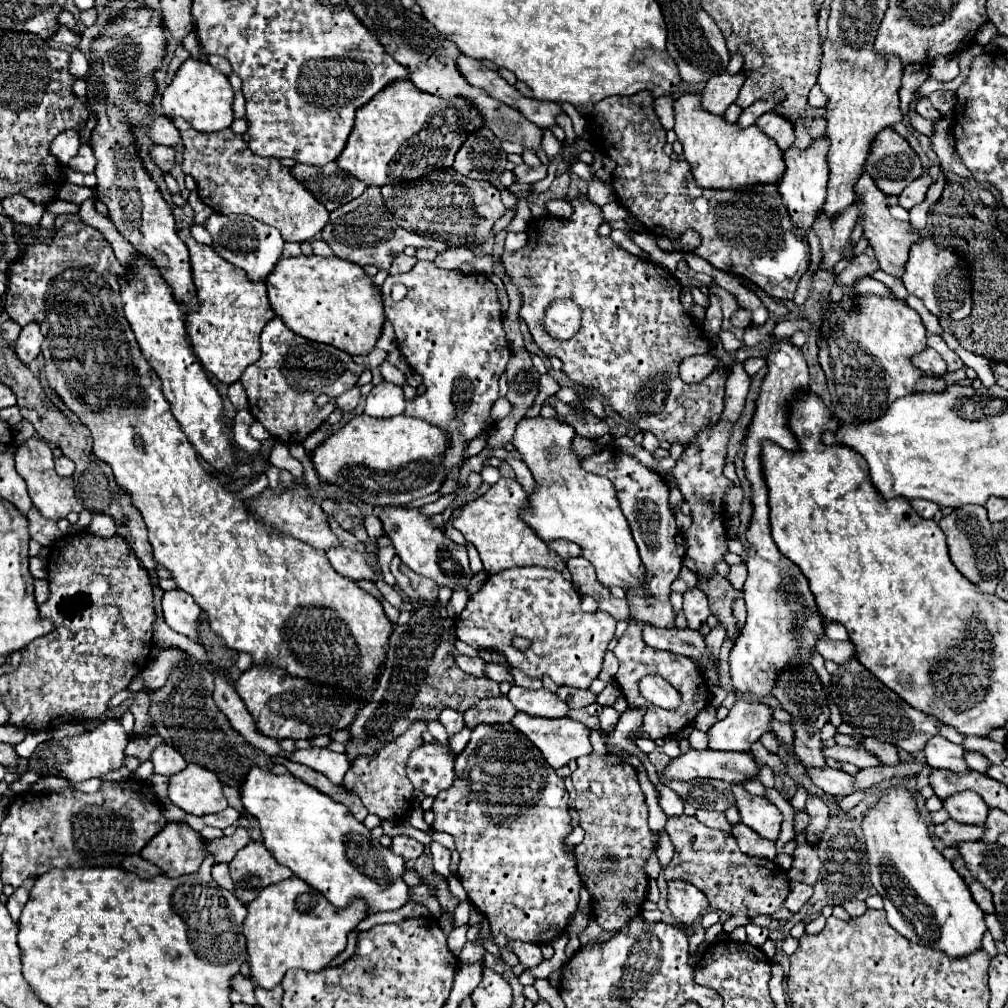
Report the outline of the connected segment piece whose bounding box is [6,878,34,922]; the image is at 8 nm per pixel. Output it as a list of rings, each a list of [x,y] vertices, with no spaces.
[[[28,878],[28,882],[24,882],[22,886],[18,886],[18,888],[14,890],[14,894],[8,898],[6,908],[8,908],[8,912],[10,912],[10,916],[12,916],[14,922],[18,922],[20,912],[22,912],[24,904],[28,902],[28,896],[30,896],[30,888],[32,888],[32,884],[34,884],[34,878]]]

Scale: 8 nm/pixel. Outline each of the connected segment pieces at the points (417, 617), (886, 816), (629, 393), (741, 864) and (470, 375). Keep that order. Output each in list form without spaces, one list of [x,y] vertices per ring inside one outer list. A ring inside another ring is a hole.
[[[436,604],[418,608],[404,630],[398,632],[394,626],[386,648],[384,672],[378,678],[372,700],[358,712],[348,730],[352,740],[346,744],[346,756],[350,760],[362,754],[374,754],[376,750],[384,748],[416,720],[436,720],[444,708],[466,712],[482,698],[500,696],[498,682],[462,672],[456,666],[450,648],[454,648],[450,622],[440,616]]]
[[[890,786],[888,790],[882,792],[880,800],[864,812],[860,828],[866,838],[870,880],[876,892],[884,896],[884,910],[888,916],[888,924],[910,942],[942,950],[952,958],[964,958],[976,952],[980,948],[982,934],[986,932],[984,912],[980,912],[980,908],[972,900],[972,894],[964,884],[962,876],[934,848],[930,828],[918,814],[914,794],[906,786]]]
[[[582,194],[582,196],[574,198],[570,204],[572,204],[572,208],[574,208],[574,212],[572,212],[570,218],[542,216],[542,218],[538,218],[538,220],[532,220],[532,224],[528,224],[530,230],[526,230],[526,234],[528,234],[528,244],[526,244],[522,250],[504,252],[504,254],[502,254],[502,264],[504,264],[504,268],[508,270],[510,278],[516,282],[516,286],[522,290],[522,300],[524,300],[524,302],[522,302],[522,308],[520,308],[520,318],[526,322],[526,326],[528,326],[528,330],[530,330],[534,342],[540,346],[540,350],[544,352],[544,356],[548,356],[548,358],[550,358],[550,356],[558,356],[558,358],[562,360],[562,364],[564,364],[564,366],[562,366],[562,372],[564,372],[568,378],[572,378],[576,384],[586,386],[586,388],[596,388],[596,390],[610,402],[610,406],[612,406],[622,418],[636,422],[636,424],[640,426],[640,430],[654,434],[658,440],[666,440],[666,442],[670,442],[670,444],[674,444],[674,442],[678,442],[678,444],[688,444],[702,428],[716,424],[718,418],[720,418],[720,414],[722,414],[722,410],[724,410],[722,398],[724,398],[724,382],[726,382],[726,378],[728,378],[726,366],[720,364],[706,380],[702,380],[702,382],[698,382],[698,384],[686,384],[686,382],[680,380],[680,376],[678,376],[678,366],[680,366],[680,362],[682,362],[684,358],[688,358],[688,356],[694,356],[694,354],[708,354],[710,348],[712,348],[710,342],[708,342],[708,338],[706,338],[706,334],[692,322],[692,316],[690,316],[690,314],[682,308],[682,304],[680,304],[680,282],[678,282],[666,268],[662,268],[662,266],[658,266],[658,264],[654,264],[648,260],[634,258],[630,252],[626,252],[622,246],[618,246],[610,236],[600,236],[600,234],[598,234],[598,226],[604,222],[602,210],[600,210],[600,206],[596,206],[594,202],[590,202],[588,196]],[[556,298],[574,298],[574,302],[582,308],[582,314],[584,314],[584,318],[582,318],[582,328],[580,328],[578,334],[576,334],[572,340],[568,340],[568,342],[556,342],[556,340],[552,340],[546,332],[542,332],[542,316],[544,316],[544,310],[546,310],[548,304],[550,304],[552,300],[556,300]]]
[[[672,816],[666,822],[666,832],[674,844],[674,856],[666,866],[666,880],[684,880],[702,890],[712,908],[730,917],[723,923],[723,931],[730,934],[735,928],[750,924],[756,916],[772,916],[784,906],[790,892],[788,874],[772,860],[752,858],[744,854],[734,836],[722,830],[700,824],[694,816]]]
[[[418,260],[416,266],[406,274],[388,276],[382,284],[382,298],[386,318],[390,320],[398,350],[406,356],[408,364],[424,380],[426,392],[412,402],[406,402],[406,416],[422,418],[430,424],[444,428],[450,434],[450,448],[444,458],[444,468],[450,472],[454,466],[460,466],[460,456],[480,432],[494,426],[490,418],[490,408],[498,400],[498,380],[510,358],[510,344],[502,328],[502,306],[498,300],[498,288],[490,282],[486,274],[462,274],[460,270],[442,270],[434,262]],[[396,282],[406,284],[408,294],[404,300],[394,302],[390,290]]]

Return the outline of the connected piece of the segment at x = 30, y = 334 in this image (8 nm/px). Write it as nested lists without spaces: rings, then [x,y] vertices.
[[[28,324],[22,328],[18,340],[14,342],[14,352],[22,360],[22,364],[30,364],[38,354],[40,354],[40,344],[42,344],[42,332],[38,324]]]

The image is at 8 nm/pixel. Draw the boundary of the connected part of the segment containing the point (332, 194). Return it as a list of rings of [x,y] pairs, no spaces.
[[[328,162],[324,166],[308,166],[296,164],[292,174],[320,200],[326,210],[336,210],[344,202],[358,198],[368,188],[362,180],[344,172],[336,162]]]

